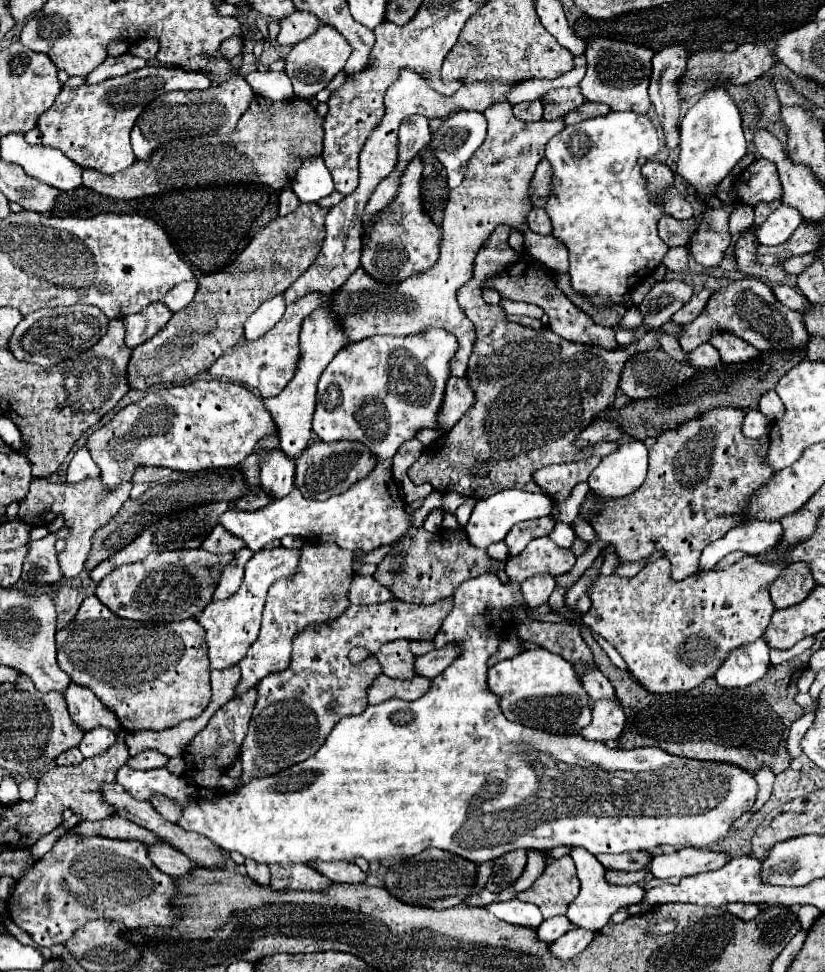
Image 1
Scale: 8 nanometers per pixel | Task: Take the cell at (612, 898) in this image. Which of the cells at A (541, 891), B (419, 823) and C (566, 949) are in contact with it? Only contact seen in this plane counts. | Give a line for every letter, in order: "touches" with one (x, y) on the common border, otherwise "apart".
A: touches (578, 880)
B: touches (583, 849)
C: touches (585, 929)

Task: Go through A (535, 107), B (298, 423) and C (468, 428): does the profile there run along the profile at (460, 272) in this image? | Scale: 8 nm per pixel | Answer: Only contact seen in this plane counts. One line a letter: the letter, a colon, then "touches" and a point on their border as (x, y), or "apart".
A: touches (520, 119)
B: touches (336, 323)
C: touches (466, 284)

